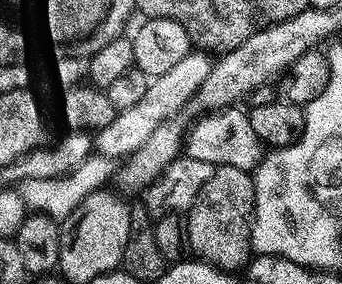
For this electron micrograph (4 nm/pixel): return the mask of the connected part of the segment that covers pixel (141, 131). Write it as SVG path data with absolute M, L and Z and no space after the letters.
M192 52L174 68L169 68L169 72L152 77L151 87L132 106L127 106L124 110L122 107L115 119L104 130L98 131L93 140L98 153L114 160L121 160L126 154L127 157L134 156L146 144L149 136L153 136L153 132L157 132L164 123L172 121L176 117L174 114L202 90L213 69L211 57L207 52Z

